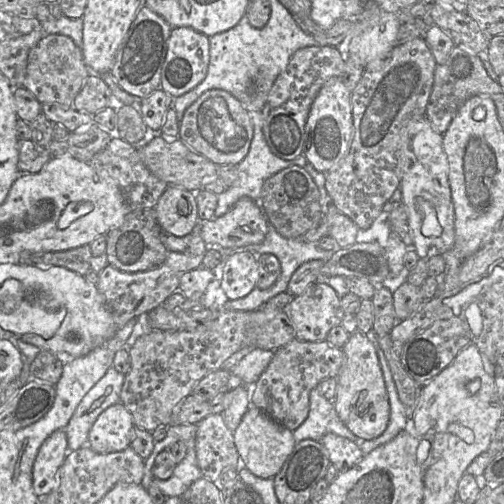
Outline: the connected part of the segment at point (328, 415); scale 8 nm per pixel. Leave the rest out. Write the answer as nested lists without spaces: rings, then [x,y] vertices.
[[[318,387],[309,395],[309,413],[305,421],[293,431],[295,442],[305,439],[319,441],[328,433],[345,437],[357,445],[365,440],[357,437],[339,418],[334,403],[327,400]]]

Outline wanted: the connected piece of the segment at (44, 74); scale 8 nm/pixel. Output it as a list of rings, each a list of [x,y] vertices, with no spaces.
[[[45,34],[30,50],[26,75],[22,86],[29,90],[41,103],[73,106],[73,102],[84,82],[90,75],[82,49],[73,40],[61,34]]]

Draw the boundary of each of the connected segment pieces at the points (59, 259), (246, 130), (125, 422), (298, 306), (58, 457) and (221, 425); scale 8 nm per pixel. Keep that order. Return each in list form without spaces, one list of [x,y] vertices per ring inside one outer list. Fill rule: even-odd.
[[[89,245],[78,248],[35,254],[36,267],[59,266],[85,276],[91,269],[90,261],[93,255]]]
[[[225,90],[204,92],[184,112],[179,139],[216,165],[238,165],[248,154],[253,139],[253,123],[242,103]]]
[[[119,402],[97,418],[89,431],[87,446],[101,454],[123,451],[130,446],[135,428],[131,413]]]
[[[319,281],[292,299],[288,314],[294,323],[295,337],[310,342],[325,340],[333,327],[341,325],[345,315],[337,292]]]
[[[65,429],[54,431],[44,441],[33,465],[33,490],[37,496],[45,497],[55,489],[68,451]]]
[[[210,414],[196,426],[196,459],[205,478],[217,485],[224,469],[235,469],[238,473],[245,467],[234,443],[234,431],[227,427],[222,414]]]

